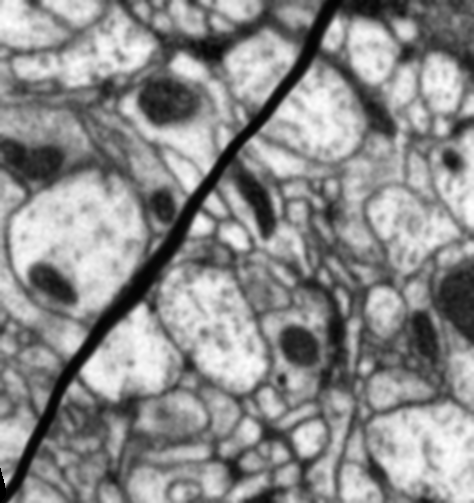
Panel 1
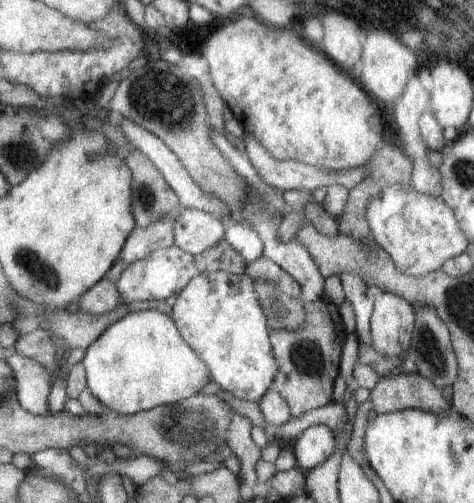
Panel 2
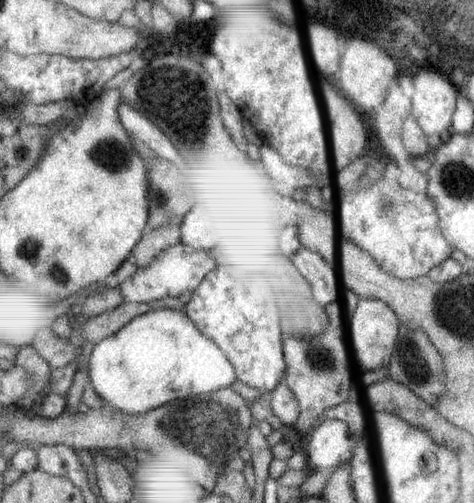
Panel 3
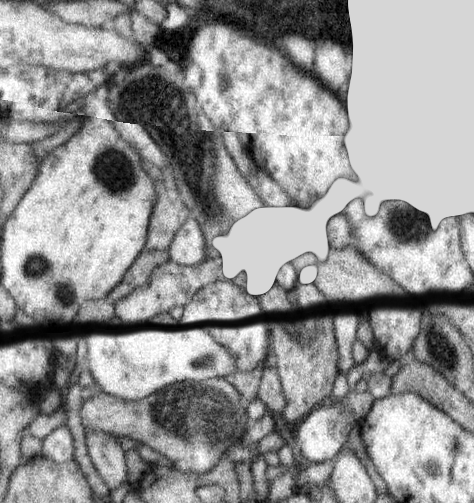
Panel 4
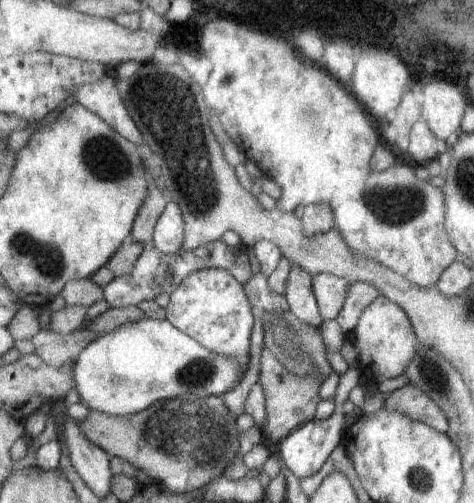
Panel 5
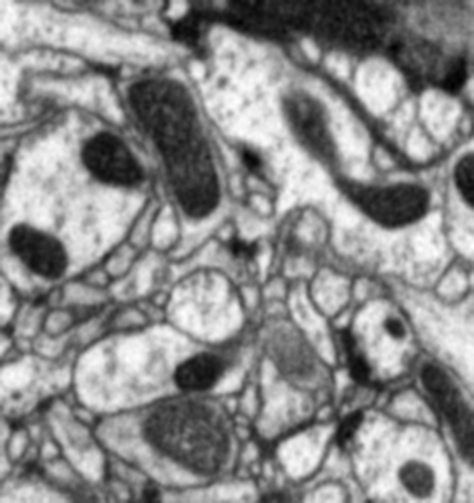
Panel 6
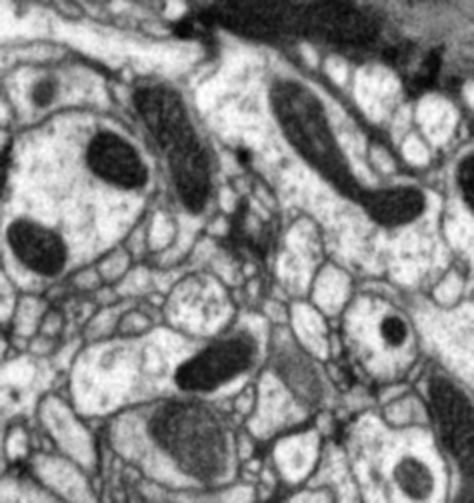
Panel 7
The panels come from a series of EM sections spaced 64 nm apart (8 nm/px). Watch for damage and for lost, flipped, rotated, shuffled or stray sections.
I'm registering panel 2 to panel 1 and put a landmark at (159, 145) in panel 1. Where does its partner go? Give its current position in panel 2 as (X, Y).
(146, 137)

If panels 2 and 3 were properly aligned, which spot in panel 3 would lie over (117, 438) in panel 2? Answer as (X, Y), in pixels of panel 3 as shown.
(127, 436)

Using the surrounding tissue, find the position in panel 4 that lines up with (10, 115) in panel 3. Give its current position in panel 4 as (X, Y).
(16, 128)

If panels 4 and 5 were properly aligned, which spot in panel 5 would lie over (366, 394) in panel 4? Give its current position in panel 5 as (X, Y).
(357, 409)

